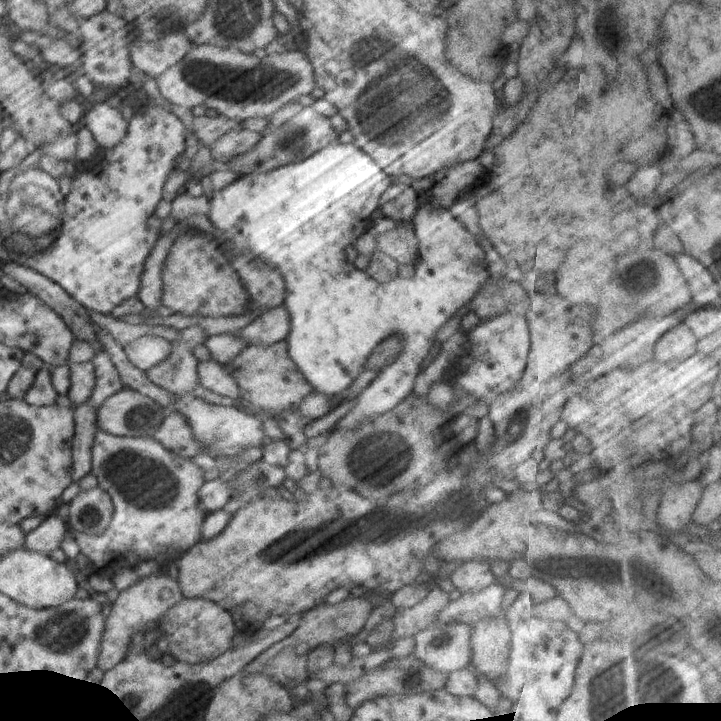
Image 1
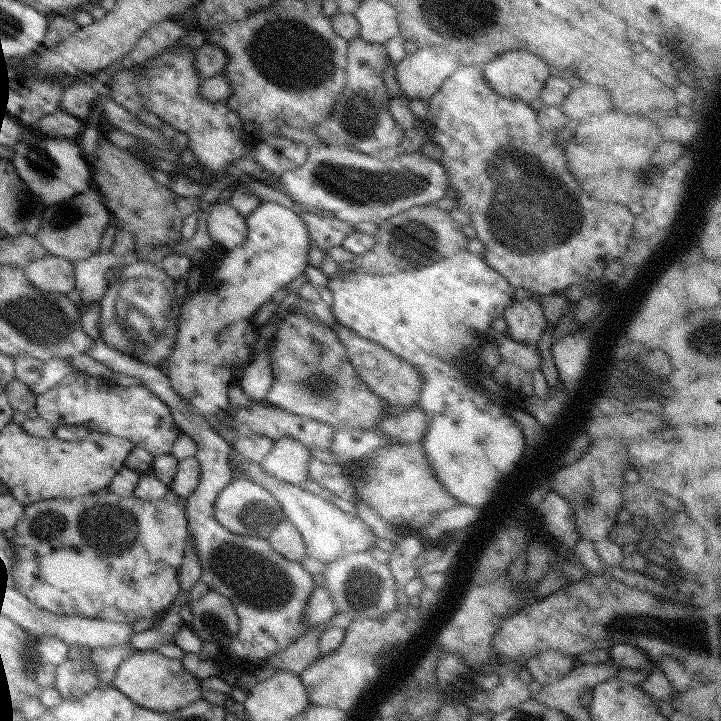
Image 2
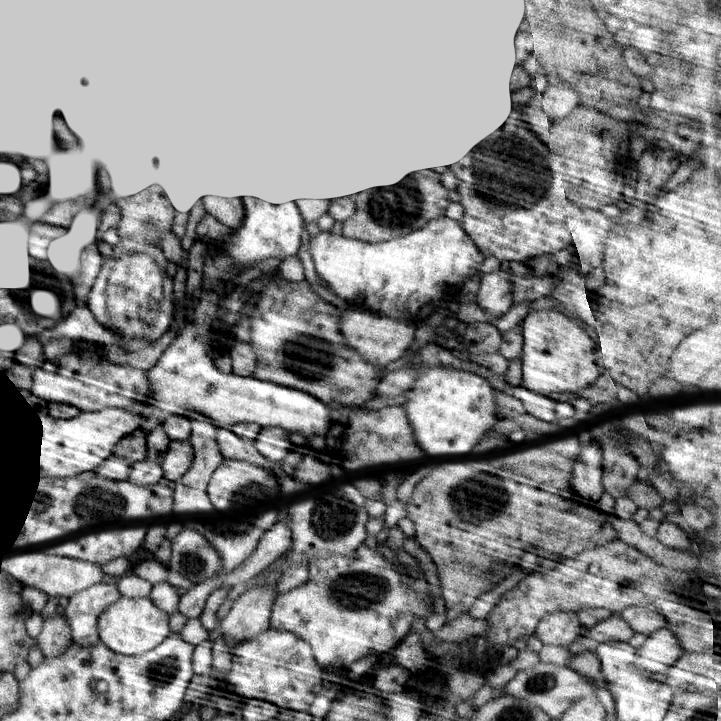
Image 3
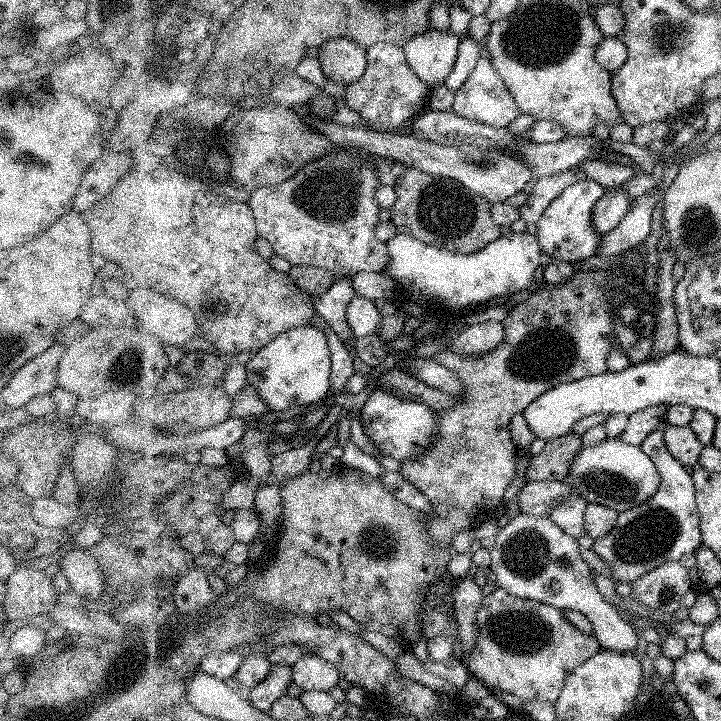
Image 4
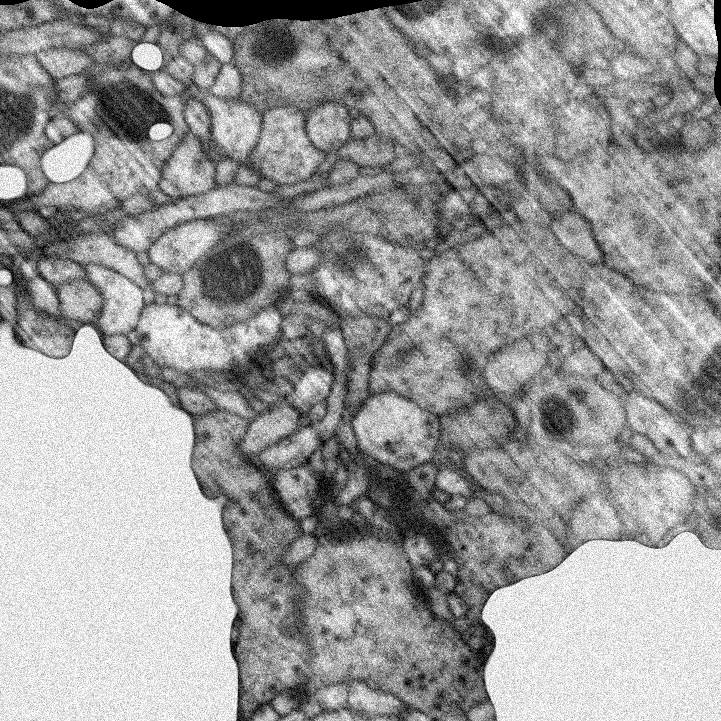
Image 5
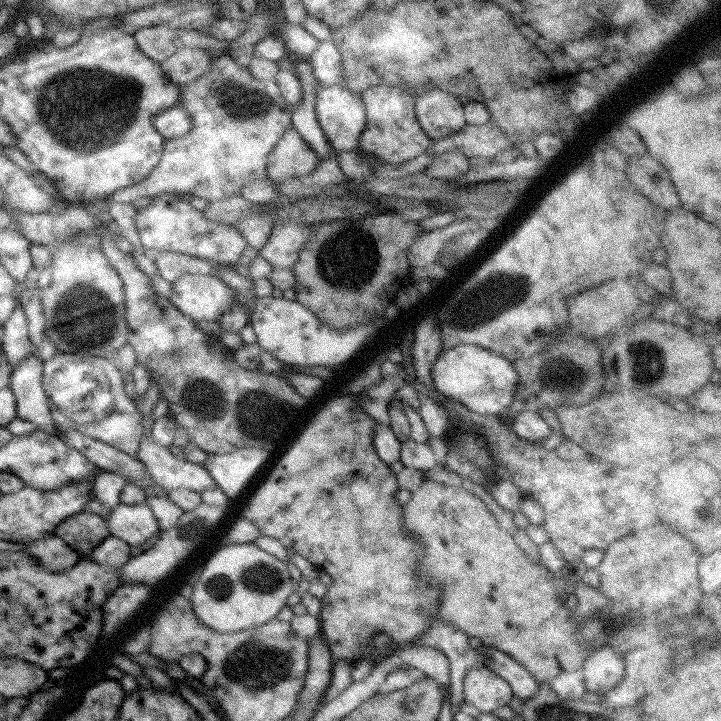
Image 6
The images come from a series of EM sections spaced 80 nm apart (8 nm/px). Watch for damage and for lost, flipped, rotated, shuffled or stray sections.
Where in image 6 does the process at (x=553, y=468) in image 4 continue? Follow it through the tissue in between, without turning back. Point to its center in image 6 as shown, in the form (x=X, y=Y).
(x=326, y=496)

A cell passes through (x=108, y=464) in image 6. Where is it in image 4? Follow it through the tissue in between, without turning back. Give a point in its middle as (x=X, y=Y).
(x=642, y=424)

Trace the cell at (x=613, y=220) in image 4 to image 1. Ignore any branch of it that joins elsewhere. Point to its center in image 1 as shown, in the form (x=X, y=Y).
(x=108, y=127)

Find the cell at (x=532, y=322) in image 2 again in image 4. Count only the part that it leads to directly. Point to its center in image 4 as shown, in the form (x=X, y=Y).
(x=363, y=316)

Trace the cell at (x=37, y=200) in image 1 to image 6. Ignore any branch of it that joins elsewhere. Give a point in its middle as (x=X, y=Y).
(x=91, y=397)

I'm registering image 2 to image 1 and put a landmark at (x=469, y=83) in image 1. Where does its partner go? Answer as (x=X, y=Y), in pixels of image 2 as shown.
(x=604, y=198)

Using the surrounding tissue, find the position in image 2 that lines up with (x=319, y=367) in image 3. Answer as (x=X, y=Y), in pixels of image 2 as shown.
(x=334, y=393)

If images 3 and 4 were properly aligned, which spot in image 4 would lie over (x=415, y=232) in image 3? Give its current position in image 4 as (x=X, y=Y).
(x=432, y=245)

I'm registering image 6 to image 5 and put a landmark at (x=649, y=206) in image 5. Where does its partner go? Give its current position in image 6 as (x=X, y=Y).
(x=718, y=143)

